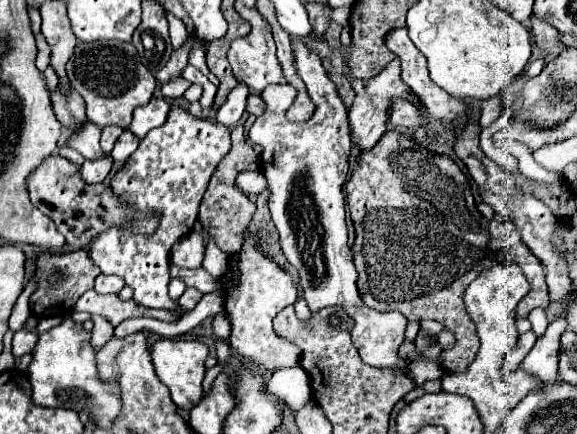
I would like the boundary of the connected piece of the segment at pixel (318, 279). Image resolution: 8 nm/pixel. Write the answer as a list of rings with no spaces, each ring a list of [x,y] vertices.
[[[299,38],[293,42],[297,74],[303,78],[311,100],[317,110],[309,122],[289,122],[285,115],[293,104],[295,90],[291,84],[271,86],[261,94],[266,109],[257,116],[249,130],[249,138],[263,146],[263,174],[269,184],[269,210],[275,228],[281,238],[287,260],[297,268],[303,288],[303,298],[311,312],[327,306],[343,308],[355,322],[351,328],[353,344],[365,364],[377,368],[391,368],[409,372],[409,362],[397,356],[397,350],[405,338],[407,318],[401,312],[375,312],[369,310],[357,288],[357,270],[353,266],[353,254],[347,246],[347,224],[345,224],[345,200],[343,184],[349,172],[349,120],[347,108],[339,102],[339,94],[331,94],[335,84],[329,80],[321,58],[313,54]]]

